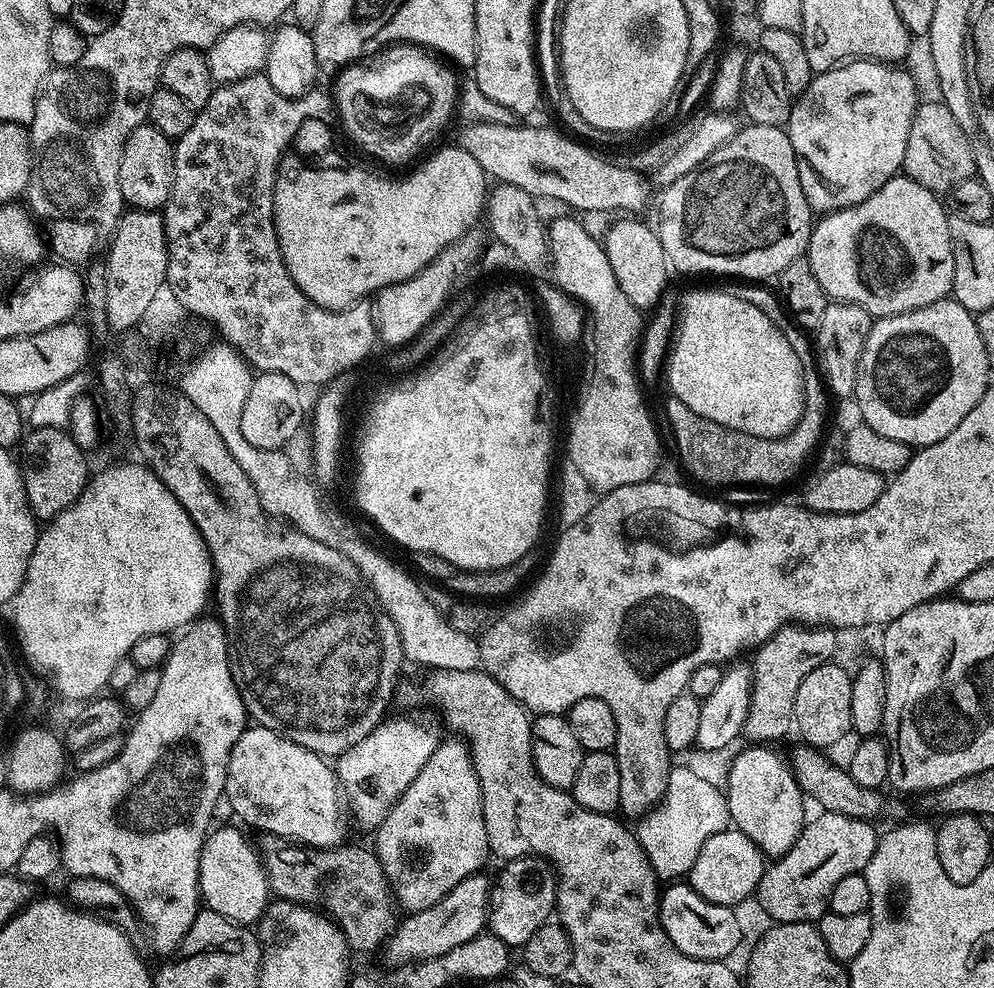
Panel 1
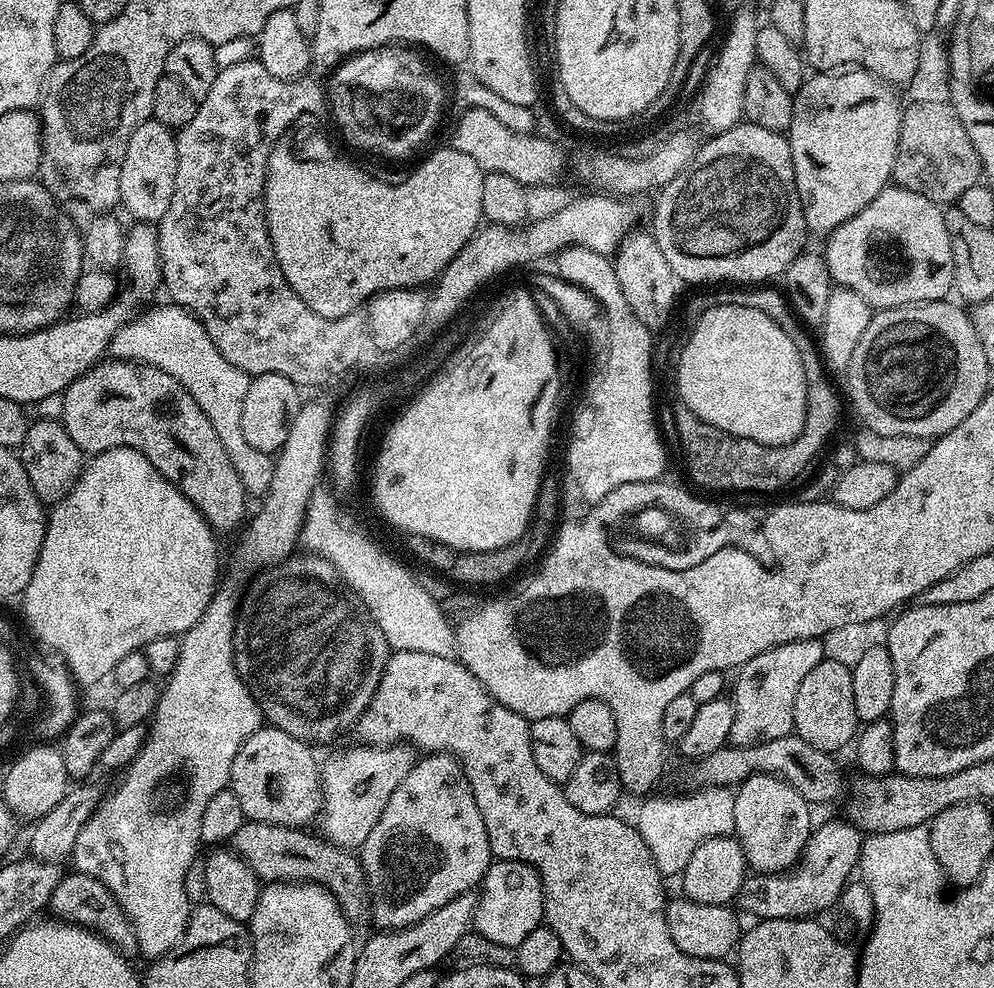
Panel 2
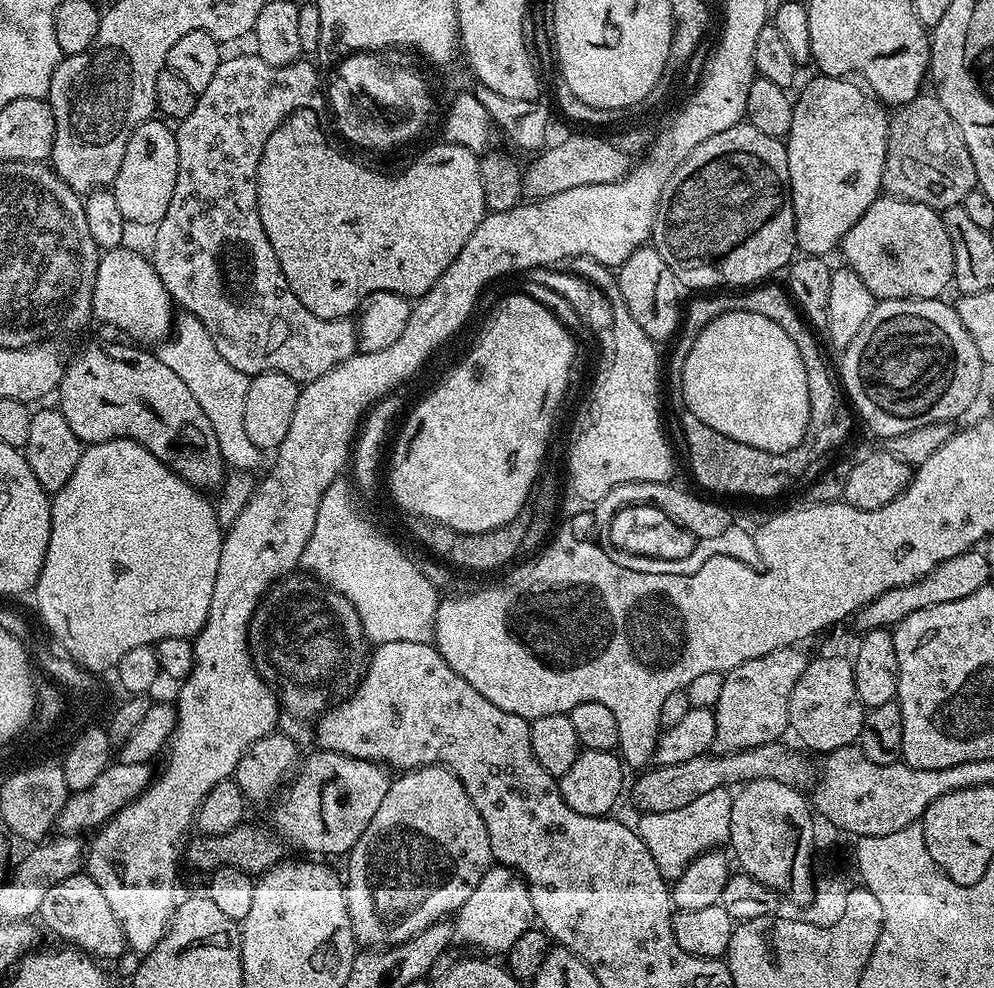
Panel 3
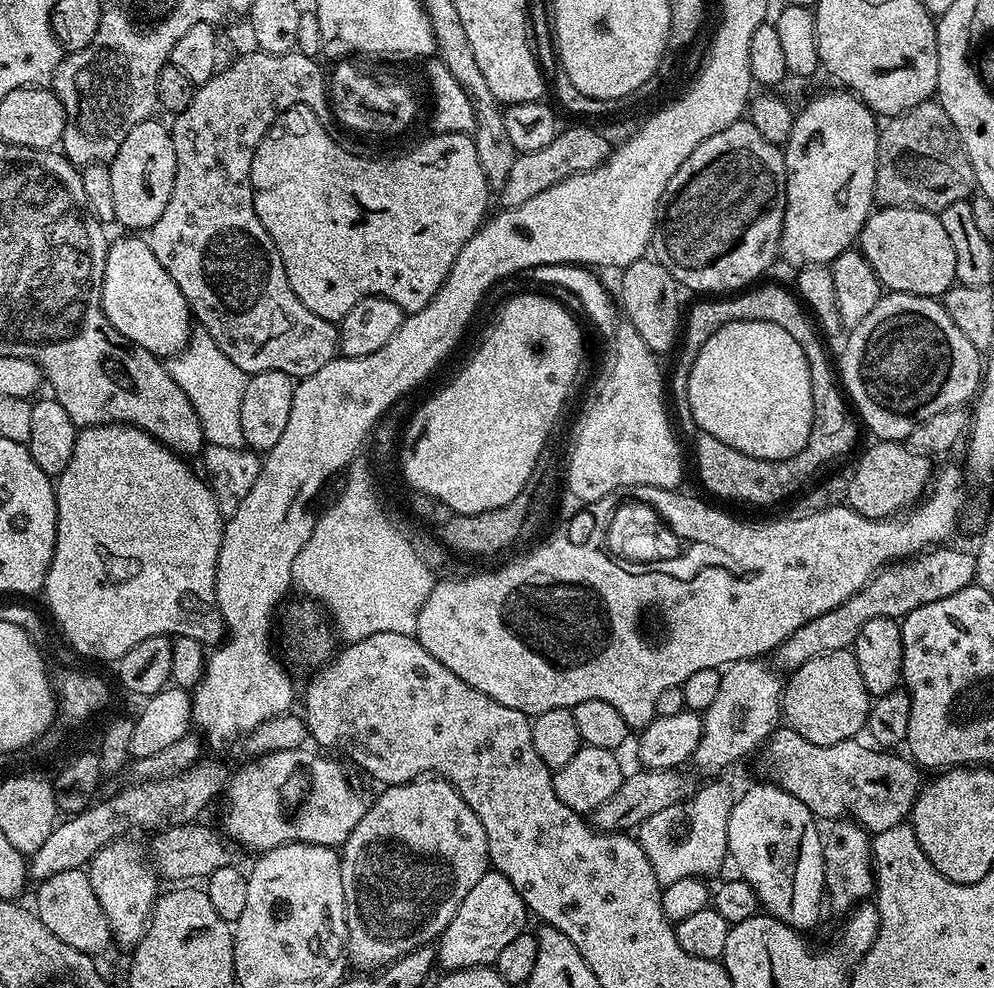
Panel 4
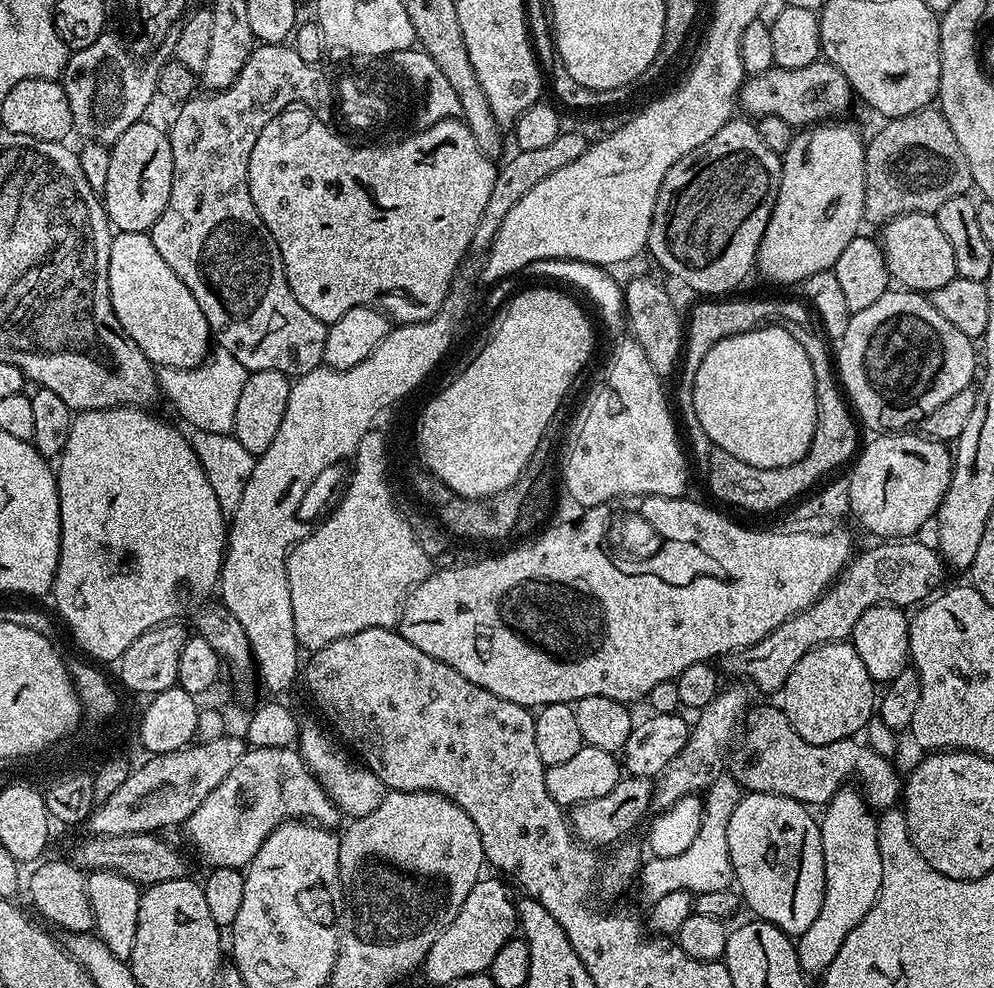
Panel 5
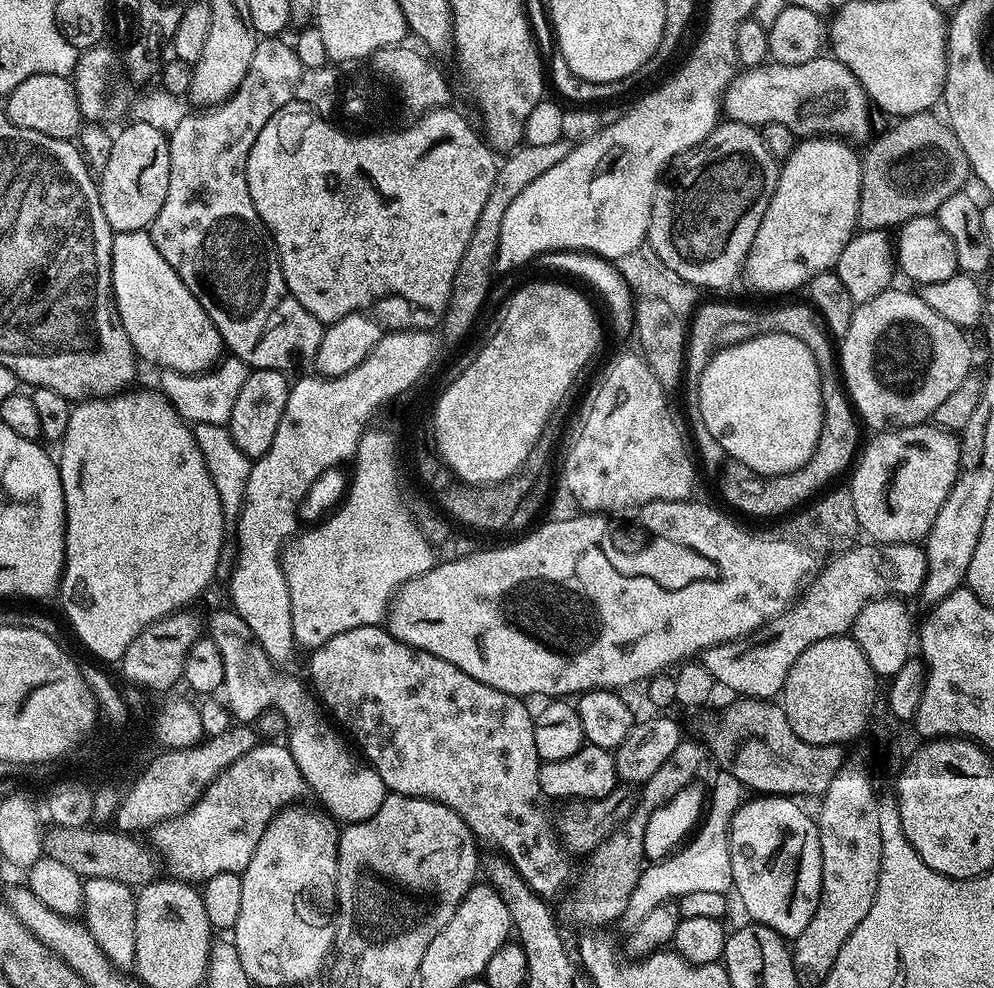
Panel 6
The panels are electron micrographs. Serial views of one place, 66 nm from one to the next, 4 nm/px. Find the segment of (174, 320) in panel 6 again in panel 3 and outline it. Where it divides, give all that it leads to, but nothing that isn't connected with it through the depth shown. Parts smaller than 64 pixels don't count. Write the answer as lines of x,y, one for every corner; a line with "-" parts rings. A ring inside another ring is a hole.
128,247
107,249
101,255
92,295
93,317
137,337
141,343
156,344
166,340
173,329
174,301
151,261

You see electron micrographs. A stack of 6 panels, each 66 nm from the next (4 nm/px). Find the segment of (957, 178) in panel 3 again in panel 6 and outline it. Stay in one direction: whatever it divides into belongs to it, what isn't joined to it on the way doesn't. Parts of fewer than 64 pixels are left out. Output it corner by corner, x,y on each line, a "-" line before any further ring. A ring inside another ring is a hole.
926,111
897,119
893,128
886,129
876,141
873,139
867,145
868,153
863,153
860,162
860,197
856,215
857,225
863,231
896,230
910,218
933,215
950,194
965,187
964,179
969,179
970,169
962,146
947,123
932,115
936,114

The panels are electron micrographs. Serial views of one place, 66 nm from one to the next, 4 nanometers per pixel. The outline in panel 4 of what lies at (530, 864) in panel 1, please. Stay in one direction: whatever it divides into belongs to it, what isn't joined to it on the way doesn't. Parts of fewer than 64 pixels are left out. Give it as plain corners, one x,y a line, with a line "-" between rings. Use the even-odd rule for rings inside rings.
495,870
488,871
485,876
478,878
474,890
466,894
462,906
458,906
458,914
446,926
446,930
438,937
438,947
436,948
436,959
439,967
444,967
448,972
457,972
463,968
483,968
495,965
498,954
502,954
502,949
506,947
513,938
518,938
518,934
525,931
524,924
530,920
528,907
524,905
524,899
514,890
514,886
506,877

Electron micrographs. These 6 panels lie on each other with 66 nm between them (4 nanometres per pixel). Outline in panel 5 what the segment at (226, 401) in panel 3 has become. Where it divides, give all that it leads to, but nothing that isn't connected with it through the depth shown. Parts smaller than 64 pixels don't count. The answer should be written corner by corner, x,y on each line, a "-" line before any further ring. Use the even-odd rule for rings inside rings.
217,347
197,368
160,368
159,391
180,411
188,426
198,430
210,430
214,434
229,434
234,426
234,414
238,410
238,398
242,386
246,386
250,373
225,348

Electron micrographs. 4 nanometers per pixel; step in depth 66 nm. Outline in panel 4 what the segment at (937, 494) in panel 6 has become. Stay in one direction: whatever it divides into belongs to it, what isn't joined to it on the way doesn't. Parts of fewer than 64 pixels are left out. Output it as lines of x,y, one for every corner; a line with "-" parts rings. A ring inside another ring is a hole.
895,440
872,442
852,468
847,507
871,520
895,516
912,507
925,495
934,475
933,461

